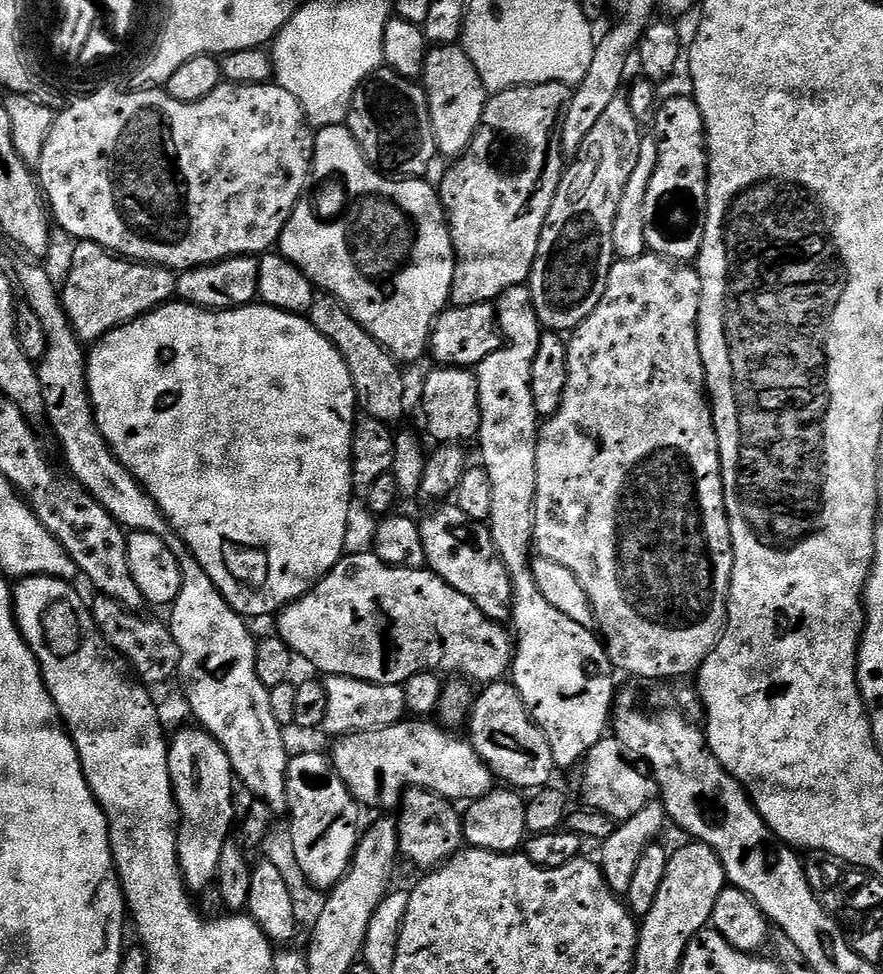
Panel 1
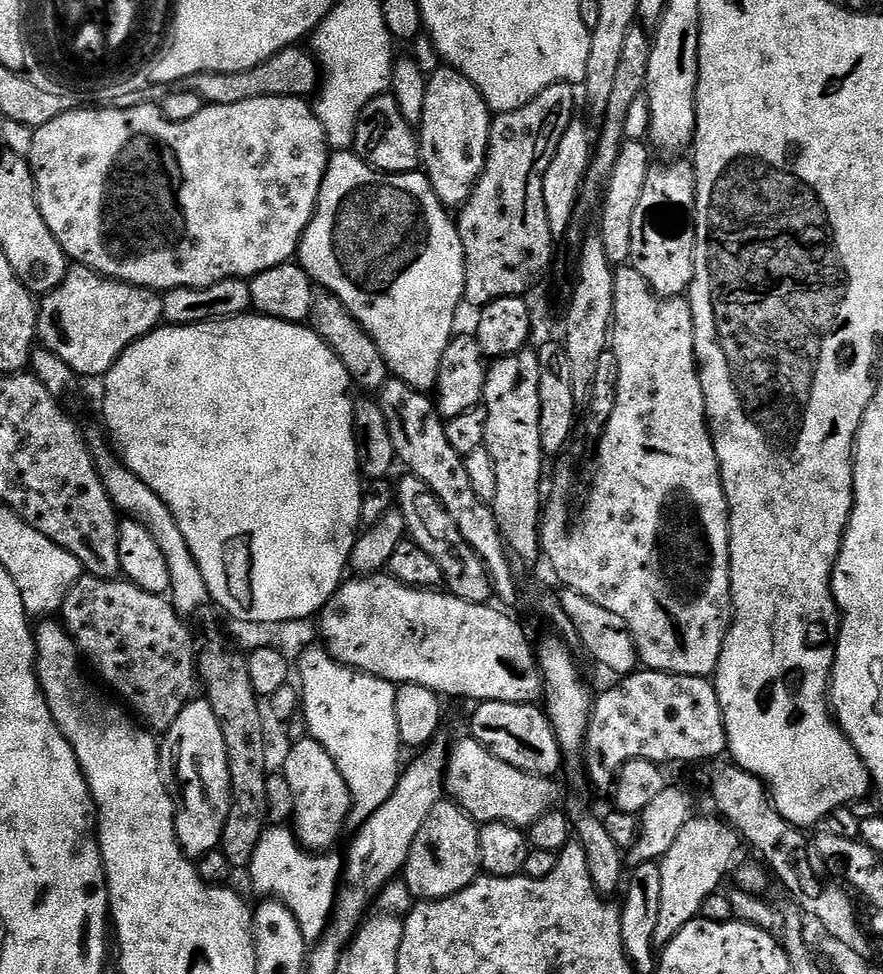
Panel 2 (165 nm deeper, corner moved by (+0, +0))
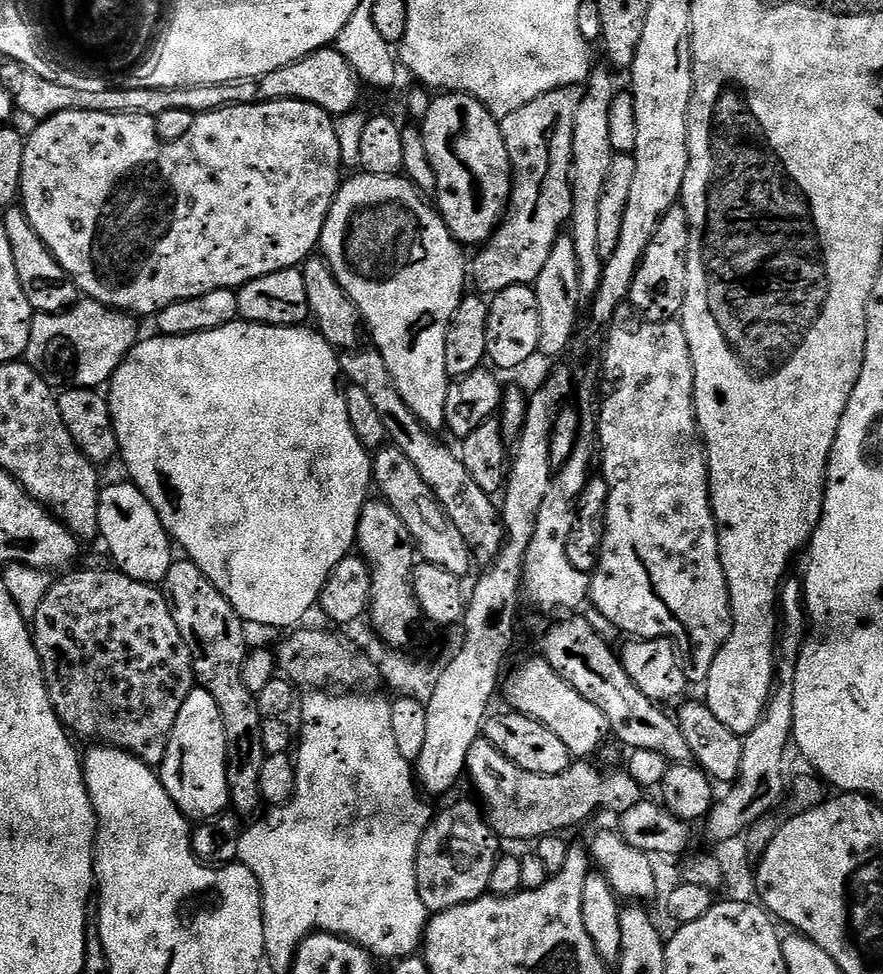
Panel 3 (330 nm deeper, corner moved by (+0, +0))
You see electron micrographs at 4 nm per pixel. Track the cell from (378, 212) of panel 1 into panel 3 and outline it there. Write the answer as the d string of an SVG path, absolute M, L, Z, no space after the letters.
M352 174L352 176L343 181L340 189L336 191L334 202L330 206L330 214L326 218L326 226L320 235L319 251L328 263L328 269L338 278L338 286L346 290L350 302L360 311L360 319L363 327L372 335L375 351L382 354L386 362L386 370L390 370L390 378L406 406L422 423L425 428L433 434L440 434L445 431L444 419L446 418L446 390L450 383L450 377L446 370L446 330L450 326L450 318L454 318L454 310L464 301L466 289L464 289L464 280L466 284L466 256L464 260L465 249L450 234L446 222L440 216L439 211L431 203L428 204L425 197L417 191L416 187L403 175L398 176L379 176L378 174Z

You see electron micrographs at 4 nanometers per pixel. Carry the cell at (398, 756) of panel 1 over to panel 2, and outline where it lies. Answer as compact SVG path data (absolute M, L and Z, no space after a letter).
M465 738L451 745L448 771L444 773L443 791L467 816L472 817L477 825L506 822L516 828L527 830L531 824L538 822L538 818L542 818L542 814L551 812L557 807L556 788L552 783L553 781L547 776L535 776L502 762L502 758L495 756L489 748L484 748L477 740Z

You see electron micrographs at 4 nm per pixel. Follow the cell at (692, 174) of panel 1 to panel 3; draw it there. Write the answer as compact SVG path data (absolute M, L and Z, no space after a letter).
M683 206L674 207L664 215L662 222L658 222L658 230L654 230L654 238L650 238L650 246L646 246L646 254L634 274L634 282L628 295L632 307L645 320L662 322L679 317L686 298L689 246L688 215Z

